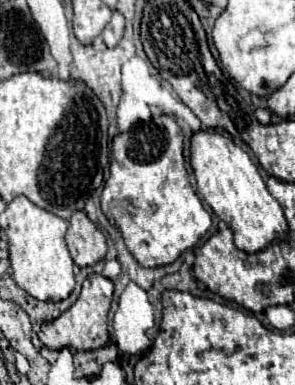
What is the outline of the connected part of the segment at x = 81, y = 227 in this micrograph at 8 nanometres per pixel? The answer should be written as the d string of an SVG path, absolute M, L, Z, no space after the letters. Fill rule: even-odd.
M85 211L73 213L67 229L67 247L79 267L95 265L107 253L107 241L101 229L85 215Z

